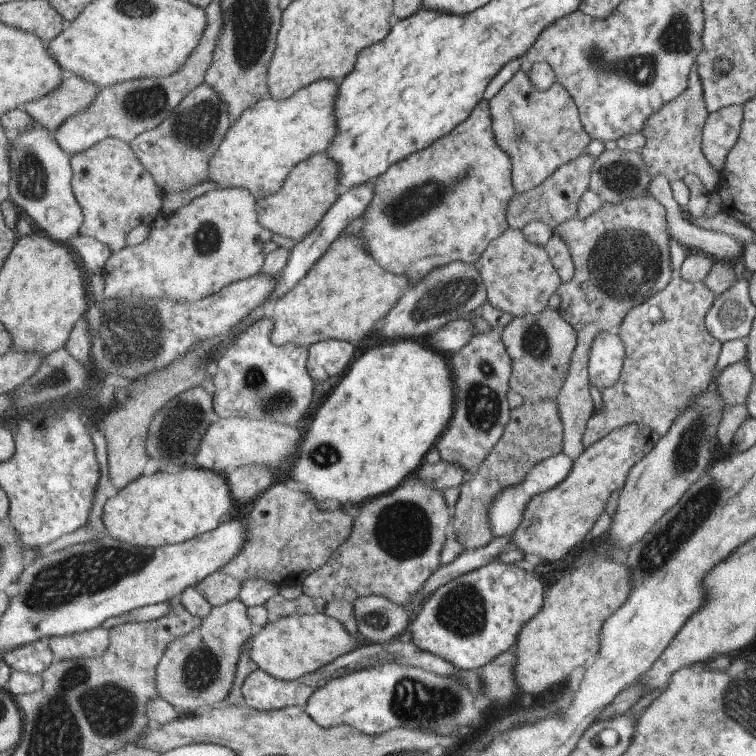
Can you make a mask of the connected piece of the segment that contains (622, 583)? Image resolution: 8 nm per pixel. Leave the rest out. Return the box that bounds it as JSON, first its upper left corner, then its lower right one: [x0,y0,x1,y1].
[513,556,629,692]

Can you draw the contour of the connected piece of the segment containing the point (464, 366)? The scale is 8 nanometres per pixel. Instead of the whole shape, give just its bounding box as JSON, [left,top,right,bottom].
[437,330,513,476]

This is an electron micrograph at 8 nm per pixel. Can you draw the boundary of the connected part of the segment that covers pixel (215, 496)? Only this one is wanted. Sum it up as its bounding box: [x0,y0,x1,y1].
[103,466,237,548]

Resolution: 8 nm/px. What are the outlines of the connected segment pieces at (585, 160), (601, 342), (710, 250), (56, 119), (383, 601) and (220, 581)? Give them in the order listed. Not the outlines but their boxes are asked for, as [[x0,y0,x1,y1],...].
[[507,152,593,230],[589,332,625,392],[647,176,743,262],[23,72,99,132],[353,596,415,644],[195,570,243,608]]

